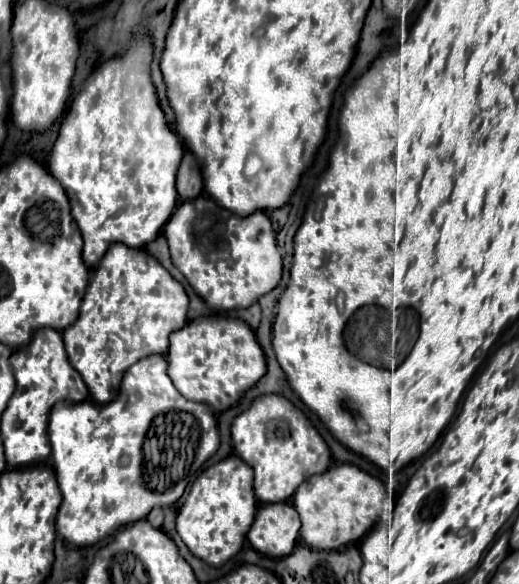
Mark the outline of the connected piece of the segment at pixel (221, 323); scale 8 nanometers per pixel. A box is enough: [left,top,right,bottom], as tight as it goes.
[167,317,265,413]

